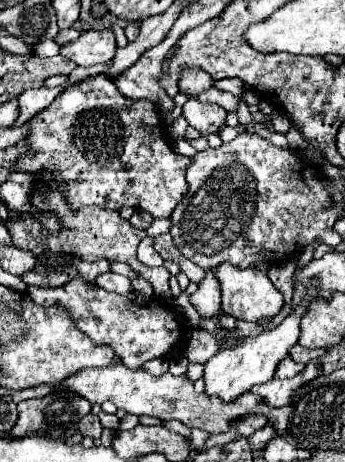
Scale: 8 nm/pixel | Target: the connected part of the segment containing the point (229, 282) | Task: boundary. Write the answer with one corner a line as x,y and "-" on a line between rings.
219,264
217,268
211,270
219,284
221,284
221,310
229,316
235,316
237,320
261,320
261,318
271,318
275,314
279,314
281,306
283,306
283,294
271,284
271,280
267,278
267,274
263,274
259,268
235,268
231,264

